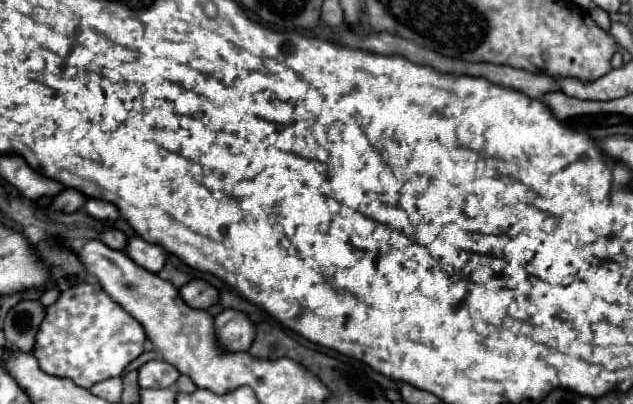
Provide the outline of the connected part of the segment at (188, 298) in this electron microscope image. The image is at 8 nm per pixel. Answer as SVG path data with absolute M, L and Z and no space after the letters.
M194 278L192 282L188 282L186 286L180 288L180 296L182 296L182 300L184 300L190 308L202 308L202 310L206 310L206 308L210 308L212 304L216 304L216 300L218 300L218 290L216 290L212 284L204 282L204 280L200 280L200 278Z

